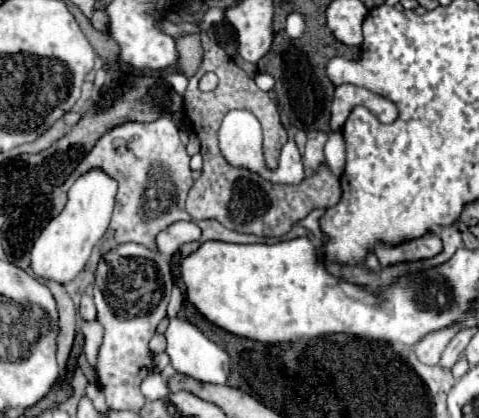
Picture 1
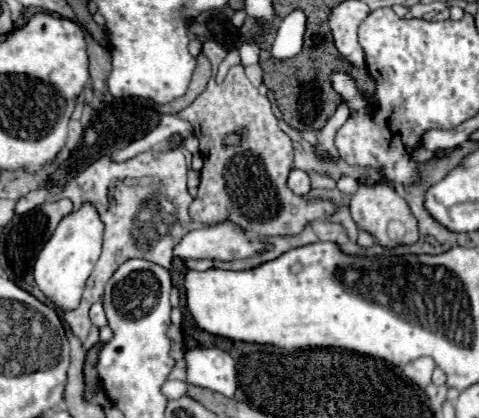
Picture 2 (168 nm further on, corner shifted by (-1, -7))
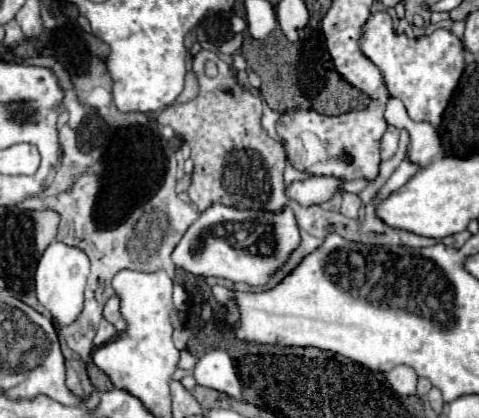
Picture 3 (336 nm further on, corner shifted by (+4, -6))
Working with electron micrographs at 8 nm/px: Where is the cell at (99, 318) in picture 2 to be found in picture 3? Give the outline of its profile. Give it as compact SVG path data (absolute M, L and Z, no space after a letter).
M111 296L103 308L103 318L107 322L115 322L115 318L119 318L119 298L117 296Z

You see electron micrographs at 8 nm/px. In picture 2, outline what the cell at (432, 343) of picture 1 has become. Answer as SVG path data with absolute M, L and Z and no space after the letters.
M420 357L420 359L404 365L402 373L404 373L404 377L406 377L408 381L412 381L414 385L418 385L418 387L424 389L426 385L430 385L430 377L432 377L434 367L436 367L436 365L432 363L432 359Z

